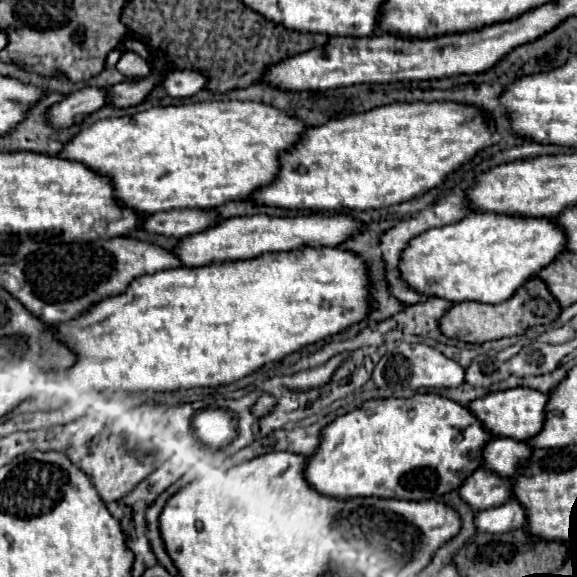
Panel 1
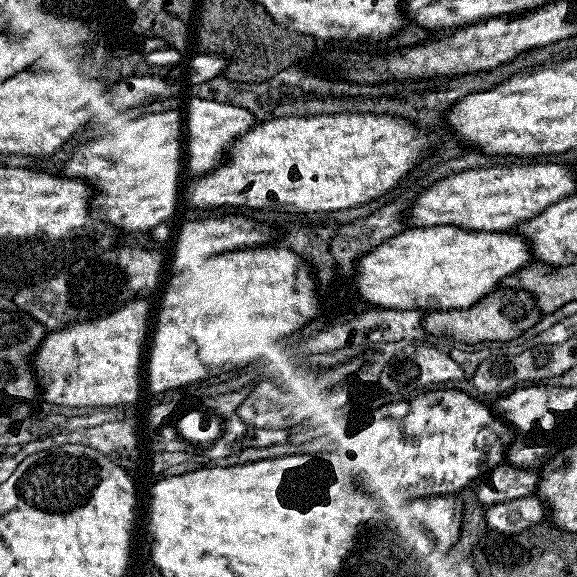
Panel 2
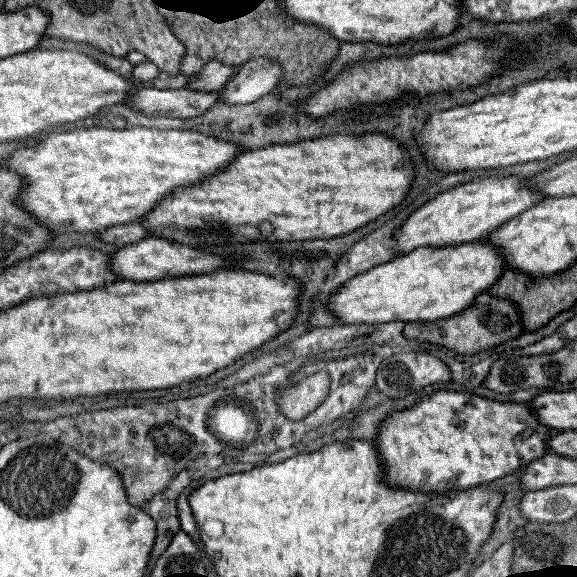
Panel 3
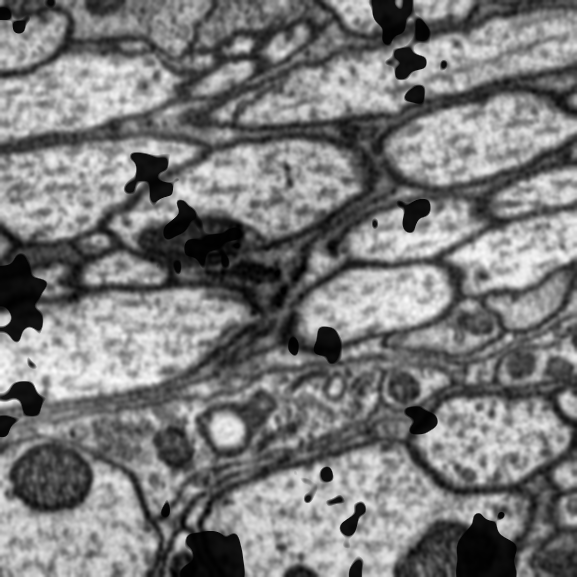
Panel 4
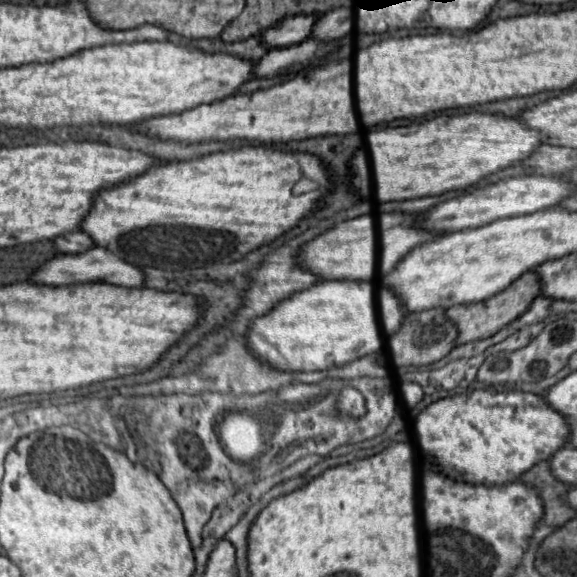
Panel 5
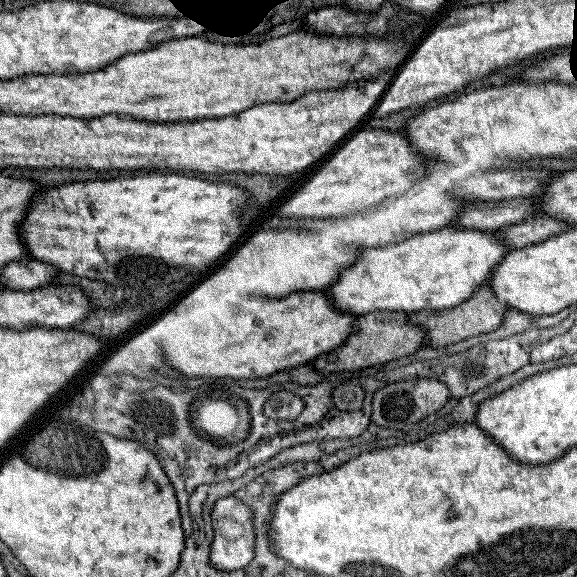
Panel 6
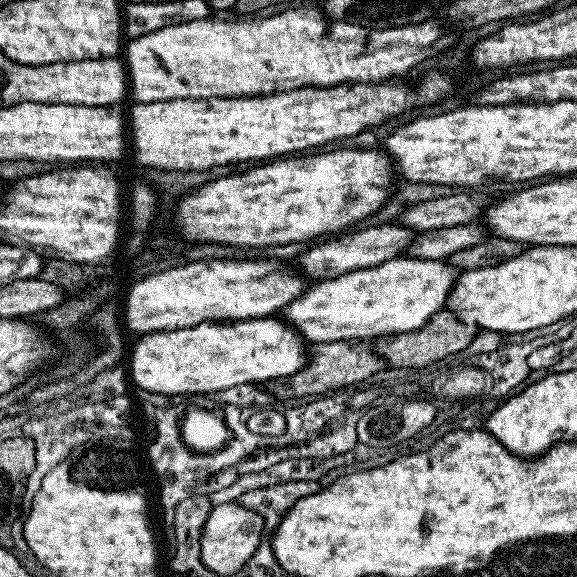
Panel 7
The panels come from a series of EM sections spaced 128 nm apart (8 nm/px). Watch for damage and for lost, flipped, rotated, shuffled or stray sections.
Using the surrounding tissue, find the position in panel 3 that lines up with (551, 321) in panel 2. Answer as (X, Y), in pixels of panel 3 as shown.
(554, 327)

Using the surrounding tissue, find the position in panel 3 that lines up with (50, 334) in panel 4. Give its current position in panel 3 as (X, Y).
(48, 325)

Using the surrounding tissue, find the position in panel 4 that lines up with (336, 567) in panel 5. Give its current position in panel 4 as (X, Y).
(317, 564)

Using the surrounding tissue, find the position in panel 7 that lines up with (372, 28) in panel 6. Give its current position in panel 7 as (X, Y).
(363, 20)

